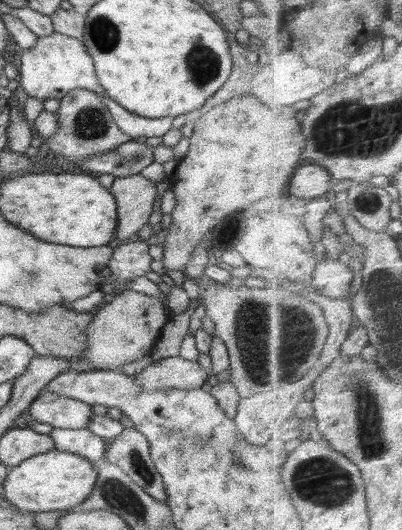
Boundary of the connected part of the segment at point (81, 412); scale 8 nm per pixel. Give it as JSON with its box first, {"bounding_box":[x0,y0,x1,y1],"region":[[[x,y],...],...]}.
{"bounding_box":[28,391,92,429],"region":[[[44,391],[28,407],[33,422],[49,423],[57,429],[83,429],[92,418],[88,403]]]}

